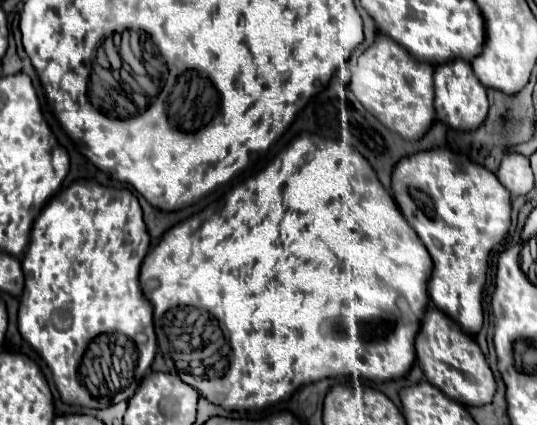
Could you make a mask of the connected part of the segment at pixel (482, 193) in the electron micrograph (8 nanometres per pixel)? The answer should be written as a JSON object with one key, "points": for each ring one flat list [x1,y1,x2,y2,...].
{"points":[[431,148,409,154,393,168,393,198,403,212,405,220,413,226,425,248,433,258,433,270,429,278,429,298,447,316,451,316,467,334,477,334,483,324,481,292,485,286,487,258,491,248,501,242,511,224,511,196,497,176,477,162,453,162,455,152,445,148]]}

